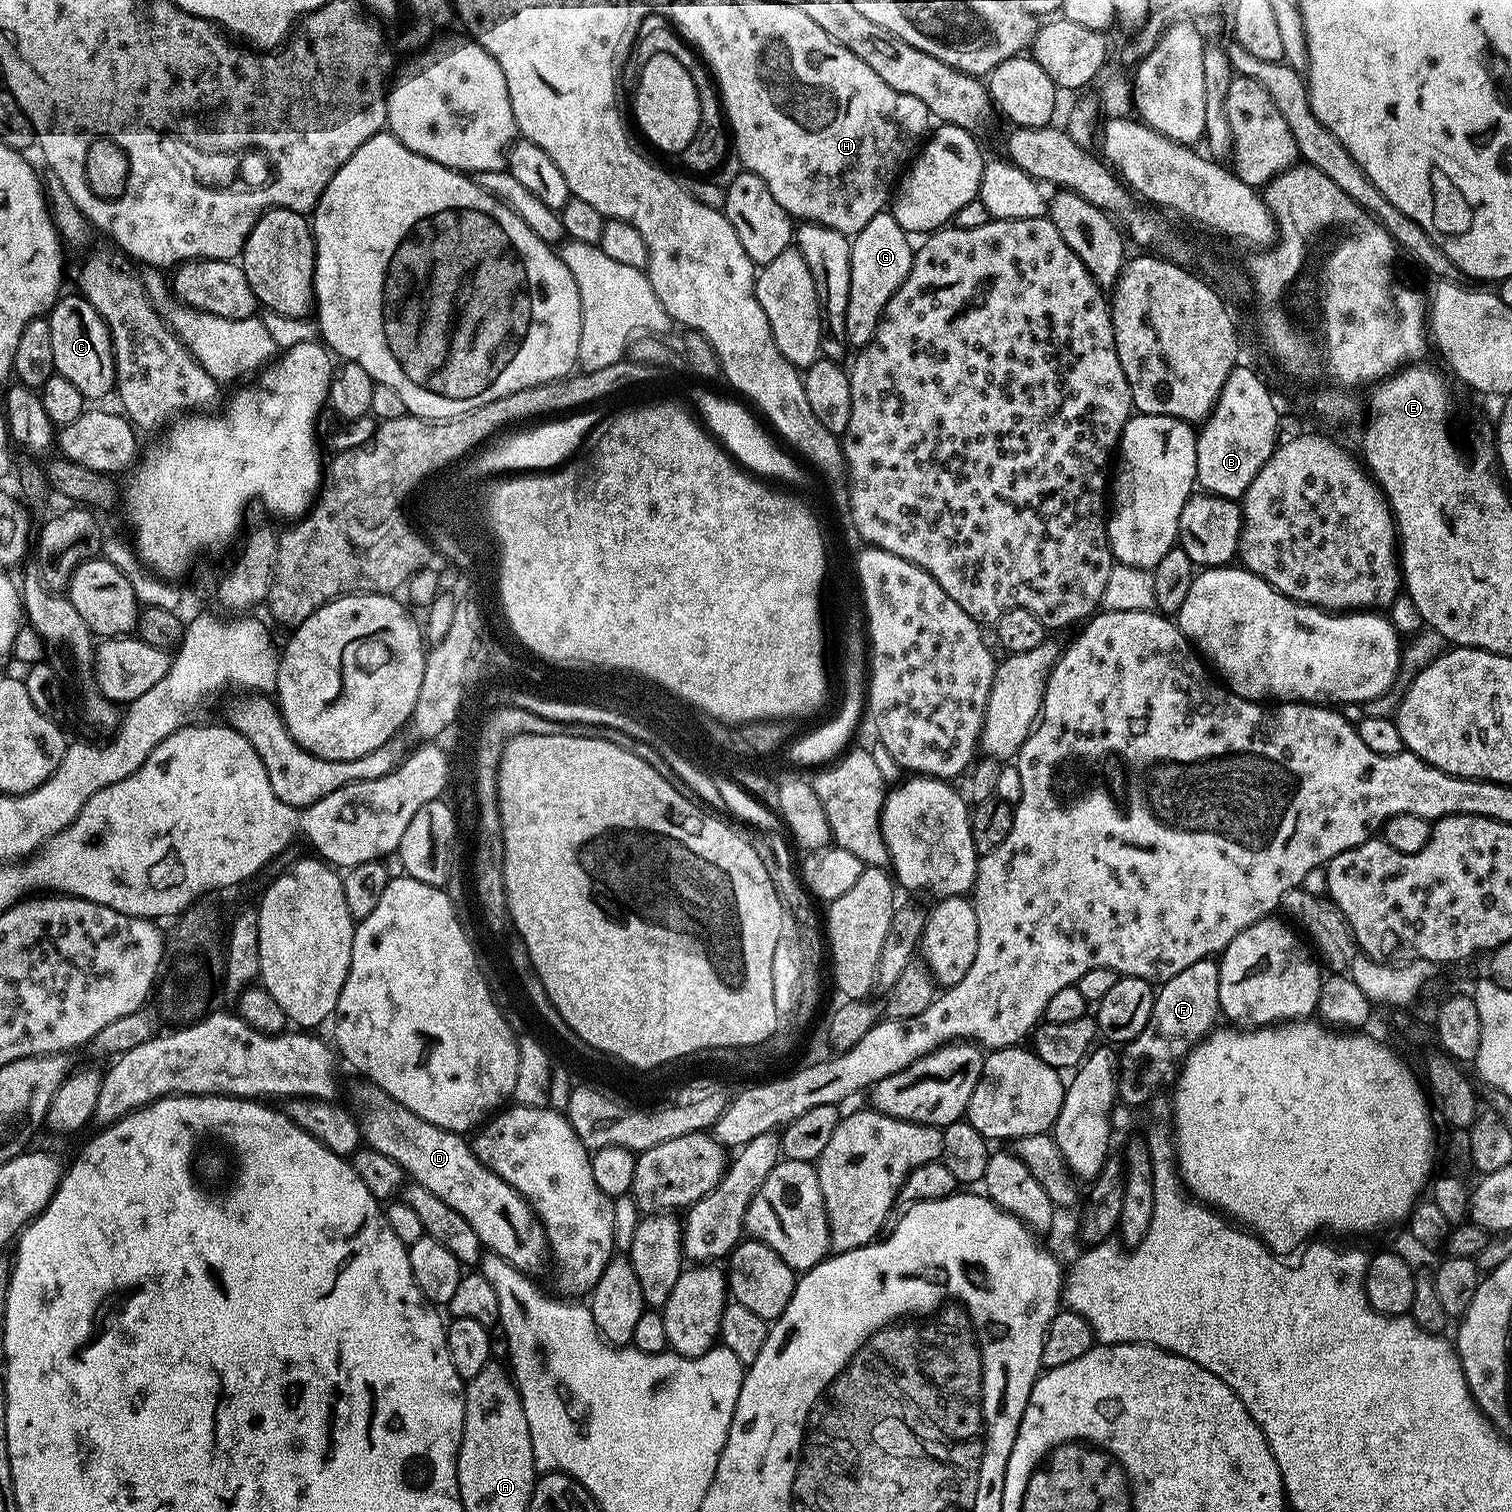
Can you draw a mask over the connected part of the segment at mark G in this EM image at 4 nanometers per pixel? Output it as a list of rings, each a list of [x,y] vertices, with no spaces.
[[[891,211],[880,212],[861,232],[857,232],[852,240],[852,261],[850,262],[850,298],[846,302],[846,334],[849,345],[863,346],[869,344],[876,335],[876,327],[880,319],[884,317],[886,306],[890,298],[902,286],[904,279],[912,269],[912,258],[914,255],[914,244],[911,244],[909,233],[898,224]]]

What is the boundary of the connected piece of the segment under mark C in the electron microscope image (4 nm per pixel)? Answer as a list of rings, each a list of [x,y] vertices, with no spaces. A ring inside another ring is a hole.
[[[61,295],[46,316],[50,326],[50,342],[54,342],[54,366],[59,376],[74,382],[85,401],[100,402],[103,396],[111,397],[116,386],[112,335],[90,301],[85,300],[83,295],[75,295]]]

